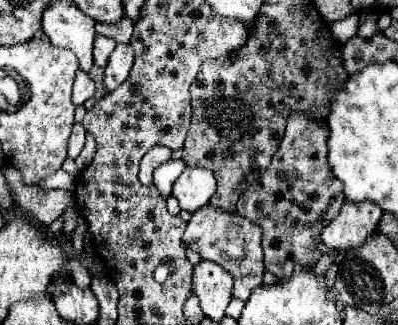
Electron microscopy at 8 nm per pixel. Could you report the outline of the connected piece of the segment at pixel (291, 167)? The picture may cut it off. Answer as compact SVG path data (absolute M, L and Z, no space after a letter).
M291 113L283 143L271 165L237 201L237 213L263 229L265 269L277 279L289 279L297 265L315 267L321 259L317 249L321 231L335 219L345 201L343 183L335 179L327 161L327 135L329 127L325 121L309 119L307 113Z

